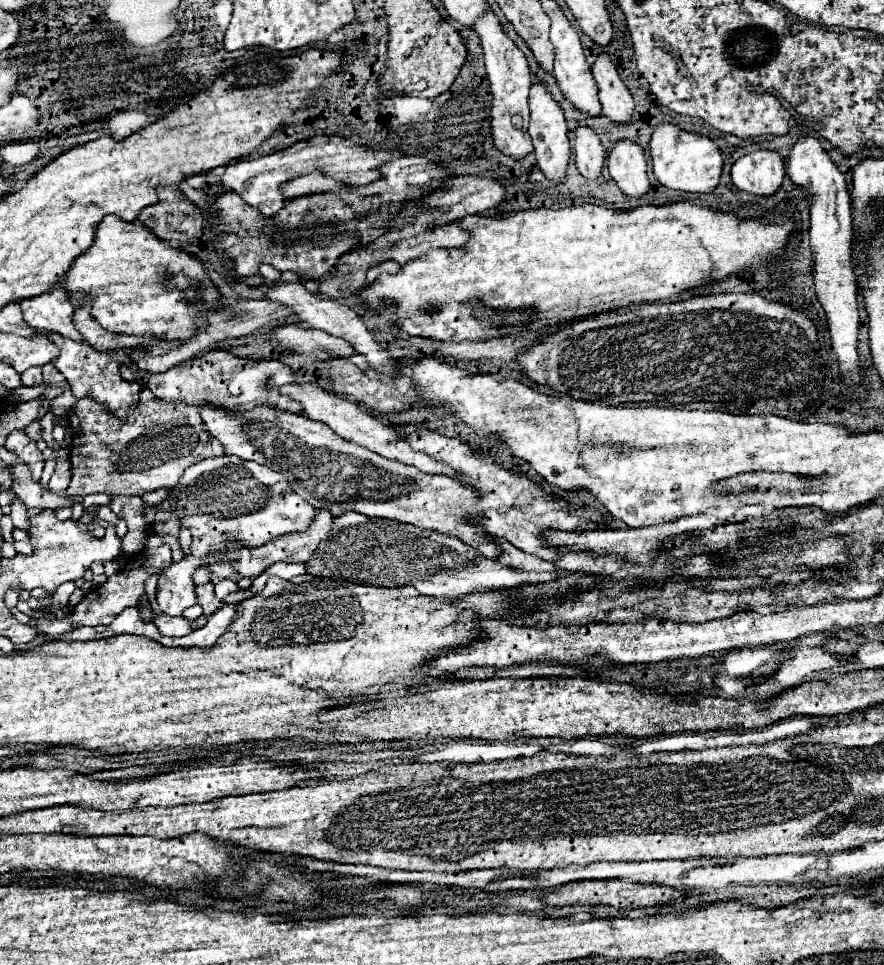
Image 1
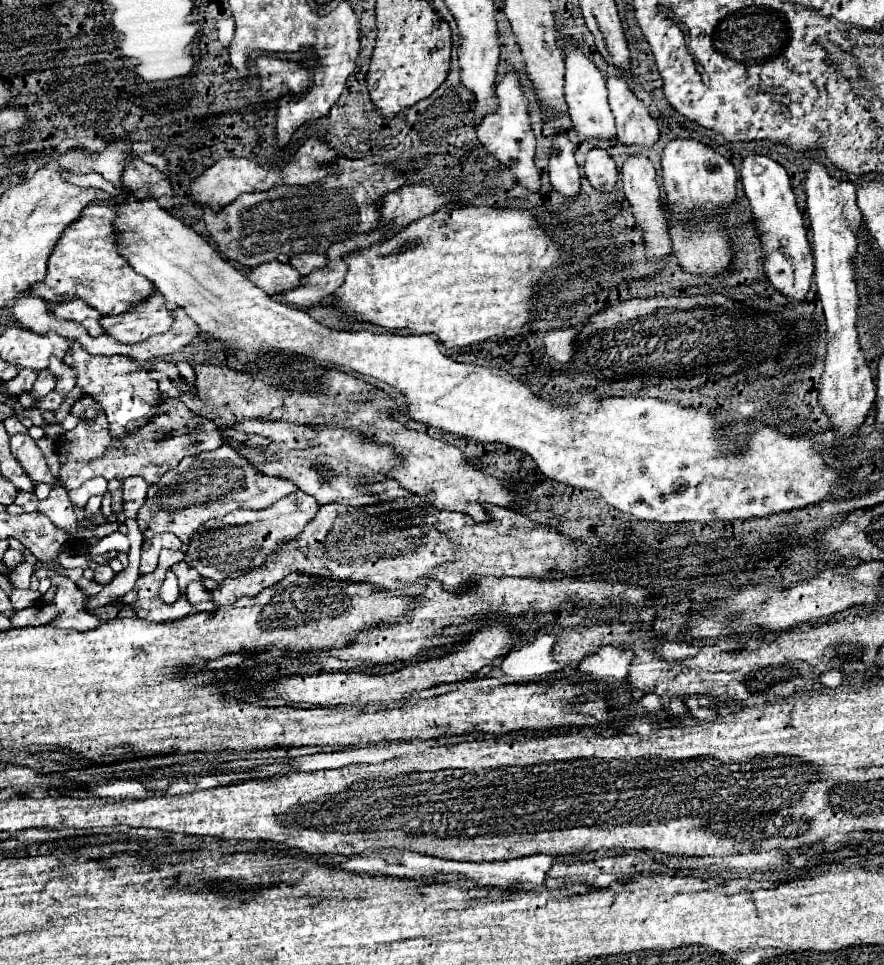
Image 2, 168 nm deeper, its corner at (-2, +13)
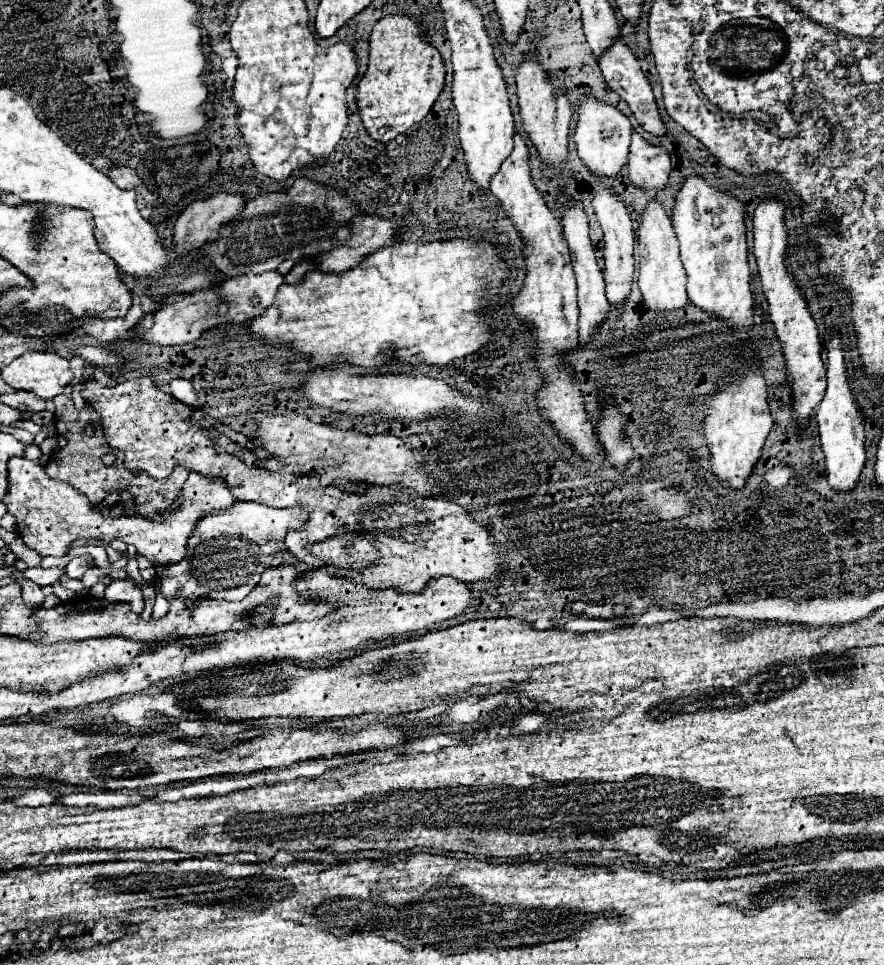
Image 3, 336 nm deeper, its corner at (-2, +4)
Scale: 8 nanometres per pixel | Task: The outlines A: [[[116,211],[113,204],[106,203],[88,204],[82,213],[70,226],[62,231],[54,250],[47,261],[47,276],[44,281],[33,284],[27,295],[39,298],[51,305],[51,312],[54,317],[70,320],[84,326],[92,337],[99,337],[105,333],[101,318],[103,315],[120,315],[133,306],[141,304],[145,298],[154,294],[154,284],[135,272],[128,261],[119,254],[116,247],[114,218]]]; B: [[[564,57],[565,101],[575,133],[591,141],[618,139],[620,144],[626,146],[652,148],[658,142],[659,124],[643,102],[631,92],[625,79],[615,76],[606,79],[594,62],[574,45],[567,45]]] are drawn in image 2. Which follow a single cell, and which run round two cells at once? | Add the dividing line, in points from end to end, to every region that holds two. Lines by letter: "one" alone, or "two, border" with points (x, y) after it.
A: two, border (50, 304), (78, 297), (103, 314)
B: two, border (607, 79), (605, 82), (607, 100), (613, 113), (617, 138)

